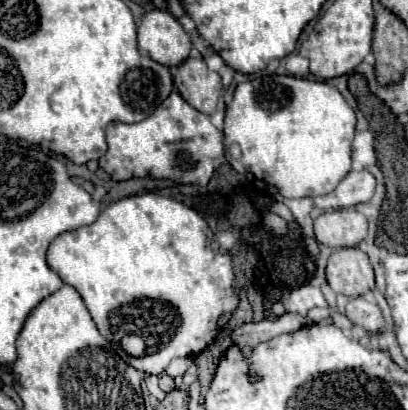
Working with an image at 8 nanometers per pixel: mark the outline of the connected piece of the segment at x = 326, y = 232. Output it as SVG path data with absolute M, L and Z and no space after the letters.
M356 209L326 211L314 221L316 241L330 247L356 247L368 233L368 223Z

